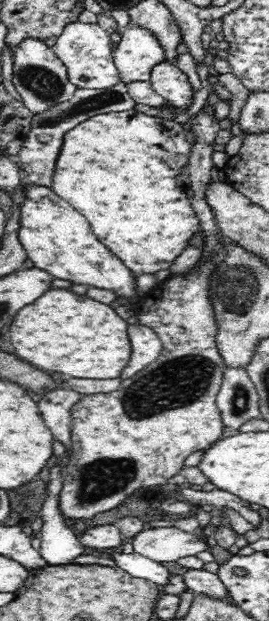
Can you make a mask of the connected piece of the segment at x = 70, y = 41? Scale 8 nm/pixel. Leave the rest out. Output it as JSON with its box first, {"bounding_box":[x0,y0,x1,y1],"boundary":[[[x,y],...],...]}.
{"bounding_box":[51,20,120,89],"boundary":[[[78,20],[66,25],[51,48],[66,66],[70,81],[78,89],[108,89],[120,81],[120,74],[113,60],[114,44],[110,34],[98,23],[83,23]]]}

